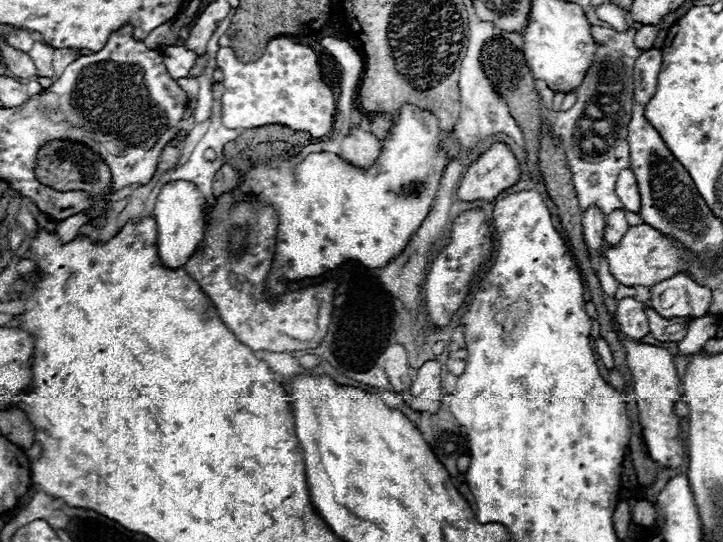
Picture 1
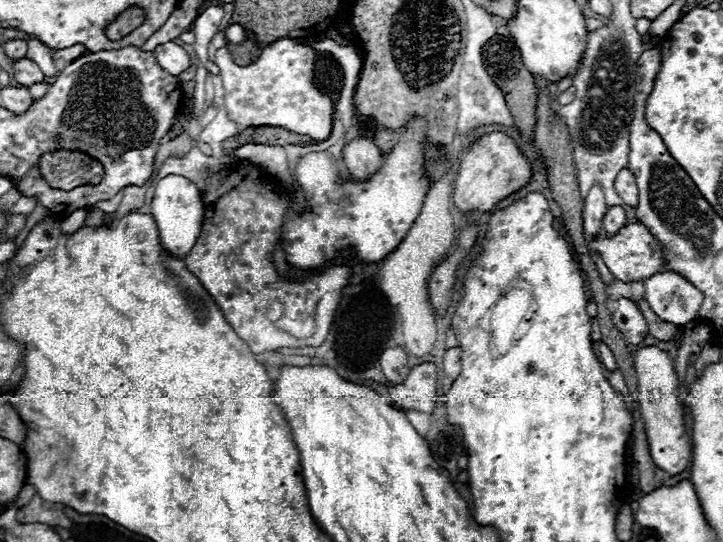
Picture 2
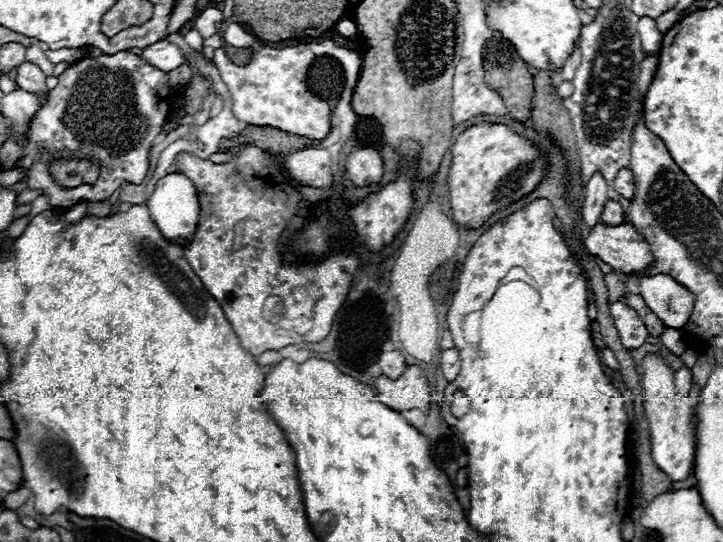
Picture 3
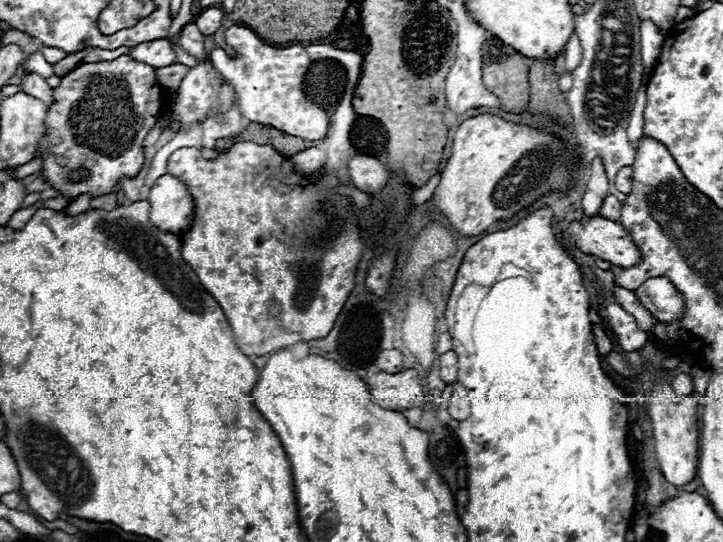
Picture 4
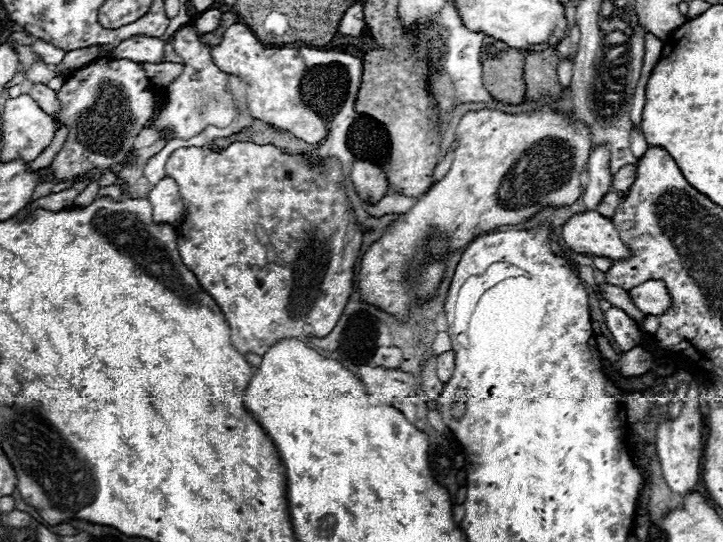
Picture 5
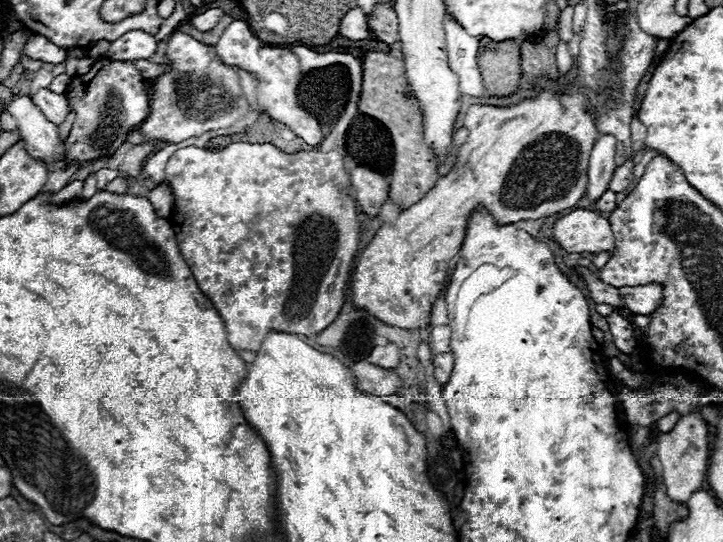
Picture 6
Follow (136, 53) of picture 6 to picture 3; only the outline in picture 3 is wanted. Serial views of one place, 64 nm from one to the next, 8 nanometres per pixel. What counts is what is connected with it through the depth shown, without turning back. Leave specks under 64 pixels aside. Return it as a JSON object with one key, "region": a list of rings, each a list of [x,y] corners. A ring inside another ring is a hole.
{"region":[[[158,40],[150,46],[146,46],[140,54],[140,58],[144,58],[146,62],[150,62],[152,66],[168,72],[168,70],[174,70],[178,68],[180,64],[184,64],[184,58],[182,58],[182,50],[168,42],[168,40]]]}

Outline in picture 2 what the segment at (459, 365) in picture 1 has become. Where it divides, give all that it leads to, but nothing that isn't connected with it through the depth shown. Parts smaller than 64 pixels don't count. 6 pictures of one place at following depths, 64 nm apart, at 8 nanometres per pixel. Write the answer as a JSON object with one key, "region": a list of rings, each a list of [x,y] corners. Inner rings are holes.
{"region":[[[448,348],[444,352],[444,360],[442,360],[442,370],[446,376],[450,376],[452,380],[458,378],[460,370],[462,370],[462,364],[460,364],[460,356],[462,356],[462,350],[460,348]]]}

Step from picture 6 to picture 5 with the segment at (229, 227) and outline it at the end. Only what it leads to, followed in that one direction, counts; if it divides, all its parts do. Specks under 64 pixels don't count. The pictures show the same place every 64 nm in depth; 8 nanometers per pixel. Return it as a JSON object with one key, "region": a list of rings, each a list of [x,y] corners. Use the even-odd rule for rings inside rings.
{"region":[[[234,142],[228,148],[214,152],[214,150],[204,150],[198,146],[190,148],[178,148],[172,152],[172,156],[166,162],[166,176],[172,178],[178,184],[180,198],[184,202],[184,220],[176,228],[176,238],[178,238],[178,250],[182,256],[182,262],[194,272],[198,278],[200,286],[214,298],[214,302],[220,306],[228,326],[230,326],[230,342],[232,346],[242,352],[254,352],[254,354],[264,354],[272,342],[278,338],[298,338],[298,336],[308,336],[308,338],[322,338],[326,336],[338,322],[354,286],[354,264],[360,256],[360,244],[362,244],[362,232],[356,220],[356,214],[352,210],[352,204],[346,196],[344,190],[344,174],[338,158],[316,158],[308,160],[304,154],[284,154],[280,148],[272,144],[254,144],[254,142]]]}

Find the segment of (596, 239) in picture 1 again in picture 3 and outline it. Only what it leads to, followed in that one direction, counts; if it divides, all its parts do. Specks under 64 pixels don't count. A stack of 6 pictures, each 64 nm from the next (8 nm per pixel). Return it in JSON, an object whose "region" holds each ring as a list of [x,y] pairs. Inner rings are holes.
{"region":[[[594,172],[594,176],[586,184],[586,194],[582,202],[582,220],[586,222],[588,228],[600,220],[606,200],[608,200],[608,184],[600,172]]]}

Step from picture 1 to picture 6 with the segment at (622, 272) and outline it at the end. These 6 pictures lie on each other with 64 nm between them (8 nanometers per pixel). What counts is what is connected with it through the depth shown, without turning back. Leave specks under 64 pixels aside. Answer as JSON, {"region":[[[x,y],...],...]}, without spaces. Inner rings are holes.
{"region":[[[572,210],[570,214],[560,216],[552,226],[552,236],[566,254],[614,250],[610,222],[594,210]]]}

